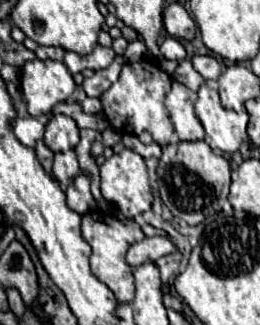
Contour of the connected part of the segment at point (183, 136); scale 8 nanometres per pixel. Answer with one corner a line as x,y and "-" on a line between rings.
173,81
173,87
167,93
165,105
169,109
169,115
175,125
175,133
179,137
179,141
199,141
205,137
203,125
199,123
199,119
193,111
195,99
197,99
197,93
193,93
185,85

